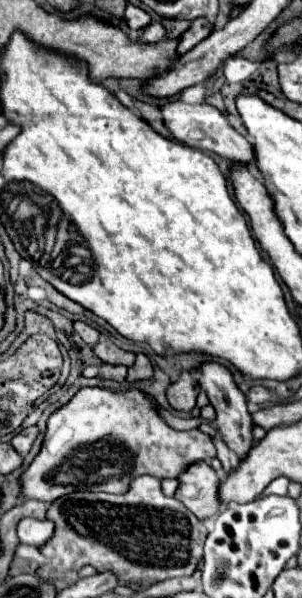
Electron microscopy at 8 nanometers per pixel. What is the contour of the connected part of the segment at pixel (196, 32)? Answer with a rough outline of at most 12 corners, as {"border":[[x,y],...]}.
{"border":[[196,19],[180,35],[176,53],[188,53],[214,27],[206,19]]}

